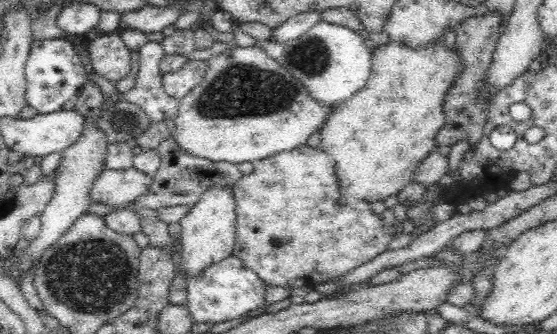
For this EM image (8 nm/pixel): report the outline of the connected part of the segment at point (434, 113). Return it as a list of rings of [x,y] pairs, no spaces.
[[[441,38],[432,39],[422,47],[392,41],[370,49],[370,53],[370,80],[358,93],[330,111],[320,131],[322,143],[318,147],[336,164],[339,197],[342,195],[340,200],[349,206],[353,206],[358,199],[366,199],[368,203],[384,201],[412,182],[418,164],[437,149],[438,133],[446,124],[444,97],[465,69],[456,46],[448,47]]]

